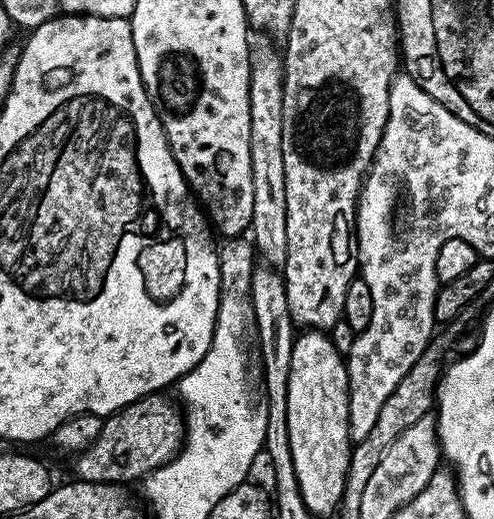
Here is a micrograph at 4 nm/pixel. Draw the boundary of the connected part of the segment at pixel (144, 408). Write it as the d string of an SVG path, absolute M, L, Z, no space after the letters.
M151 393L105 417L102 435L98 435L86 451L75 454L75 476L90 483L124 485L128 481L139 482L158 467L173 461L184 446L186 426L181 406L164 396L168 395Z

